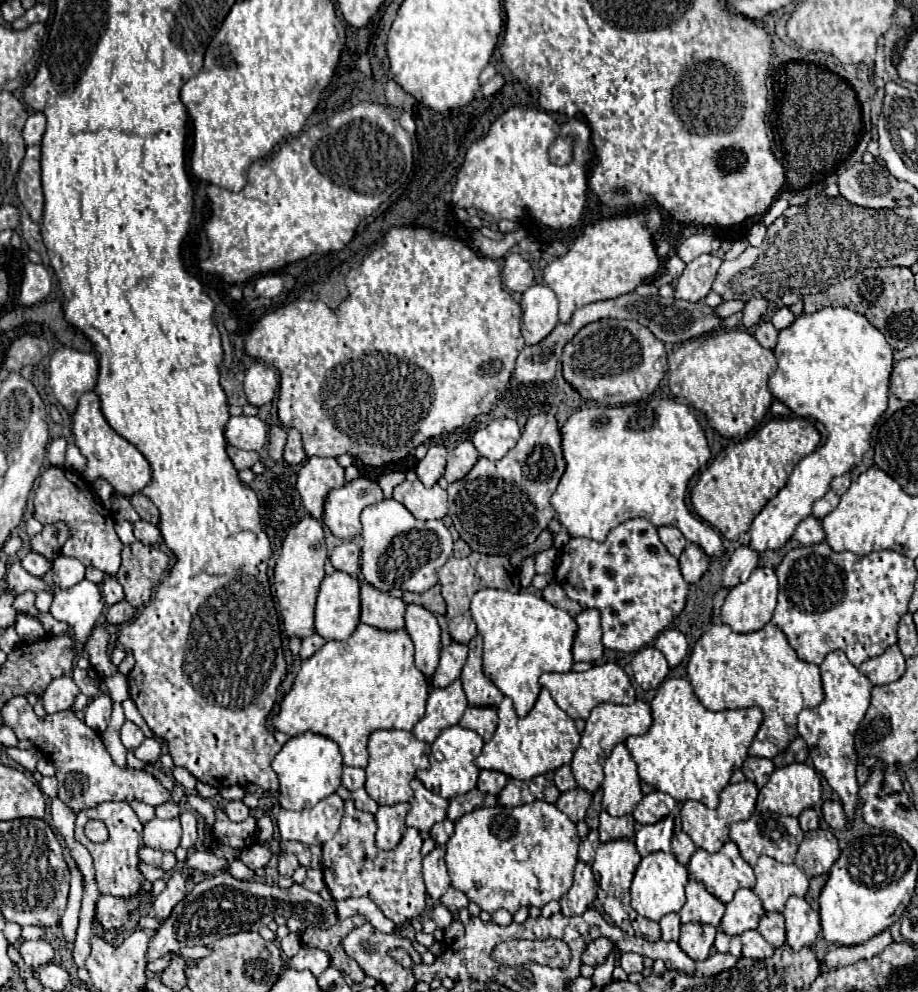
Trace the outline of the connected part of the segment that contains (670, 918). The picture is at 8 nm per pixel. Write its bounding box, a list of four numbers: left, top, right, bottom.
[661,913,681,941]

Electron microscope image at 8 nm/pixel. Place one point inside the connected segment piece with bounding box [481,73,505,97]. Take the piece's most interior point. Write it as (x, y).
(497, 82)

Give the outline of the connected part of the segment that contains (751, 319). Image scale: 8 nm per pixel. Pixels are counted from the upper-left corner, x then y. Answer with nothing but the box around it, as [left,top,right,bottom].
[743,299,767,329]

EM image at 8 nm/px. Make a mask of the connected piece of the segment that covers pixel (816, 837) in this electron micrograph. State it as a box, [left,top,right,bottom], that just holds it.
[795,829,839,877]

